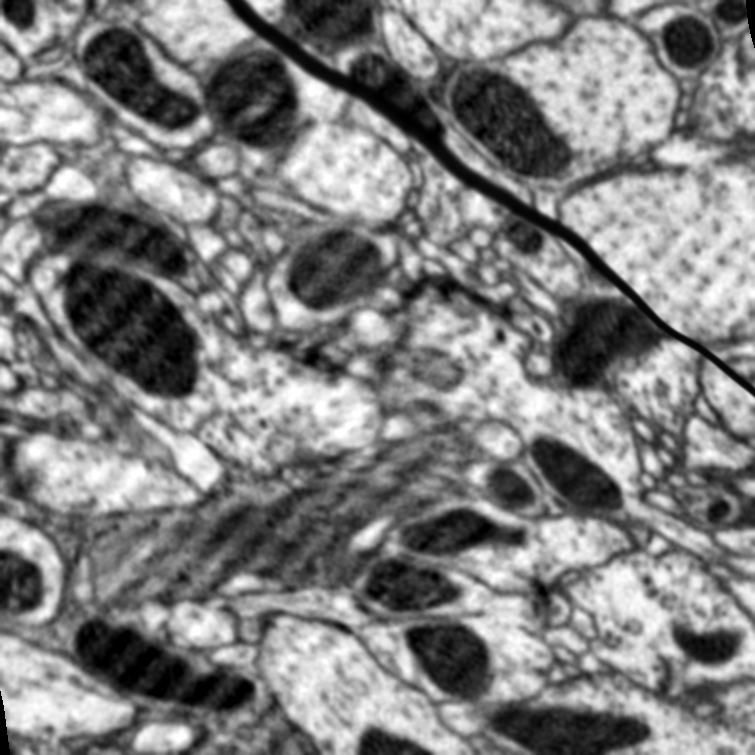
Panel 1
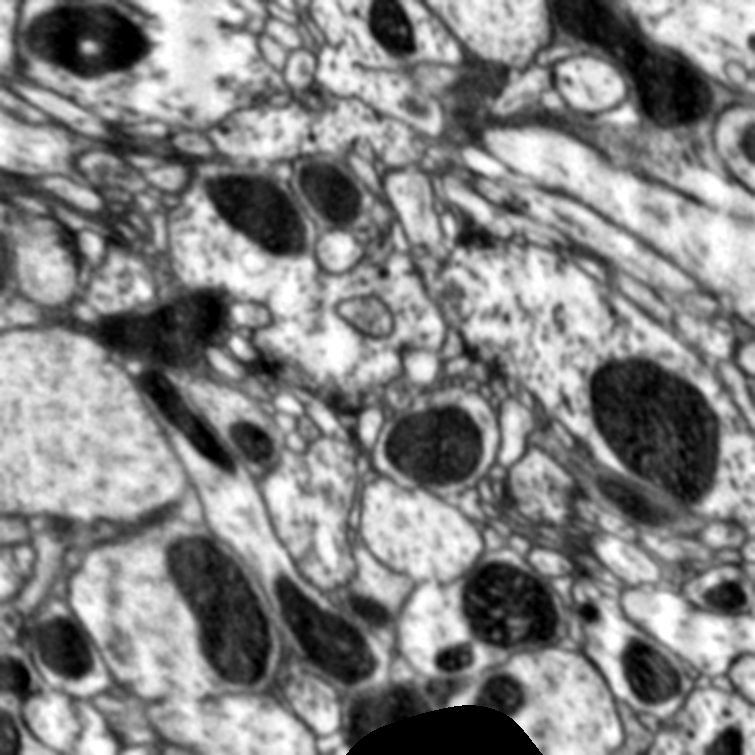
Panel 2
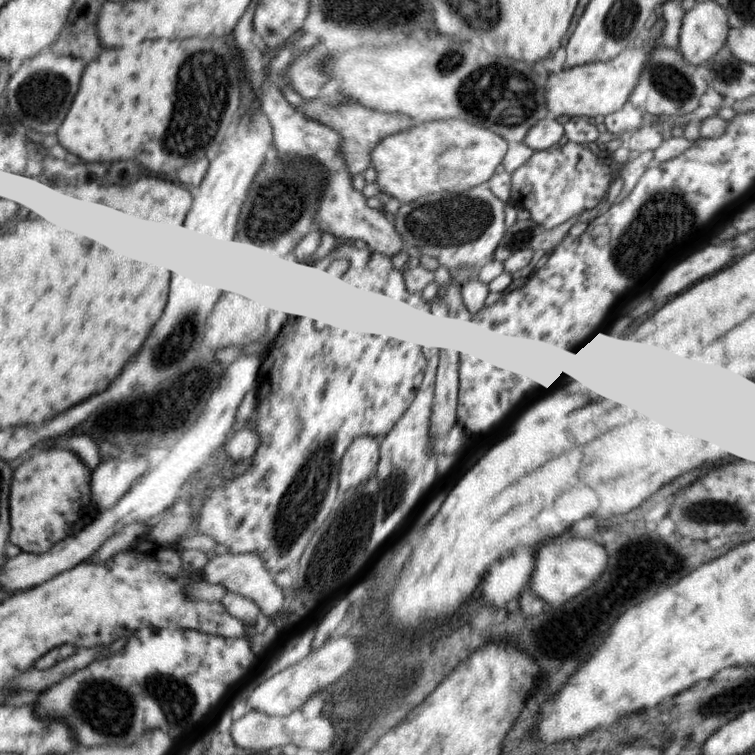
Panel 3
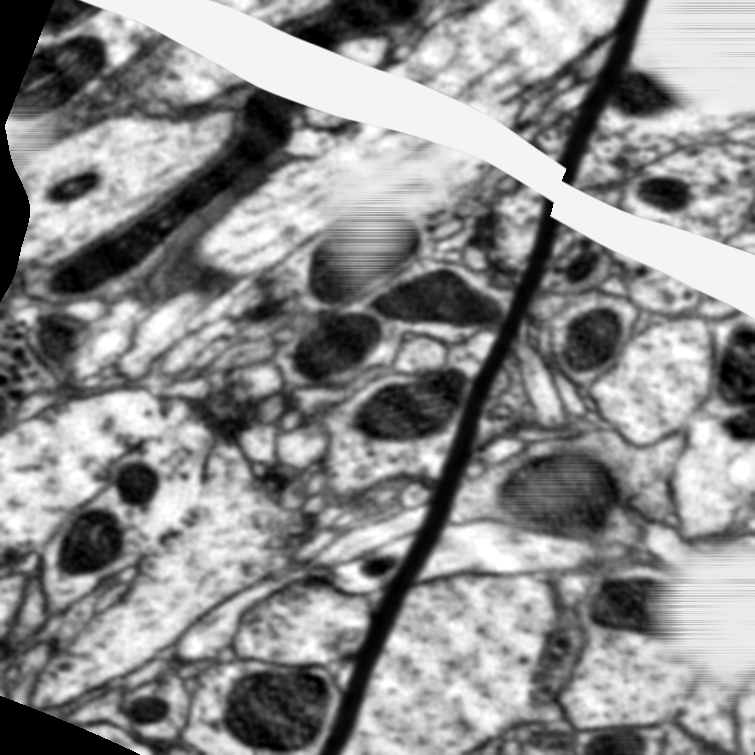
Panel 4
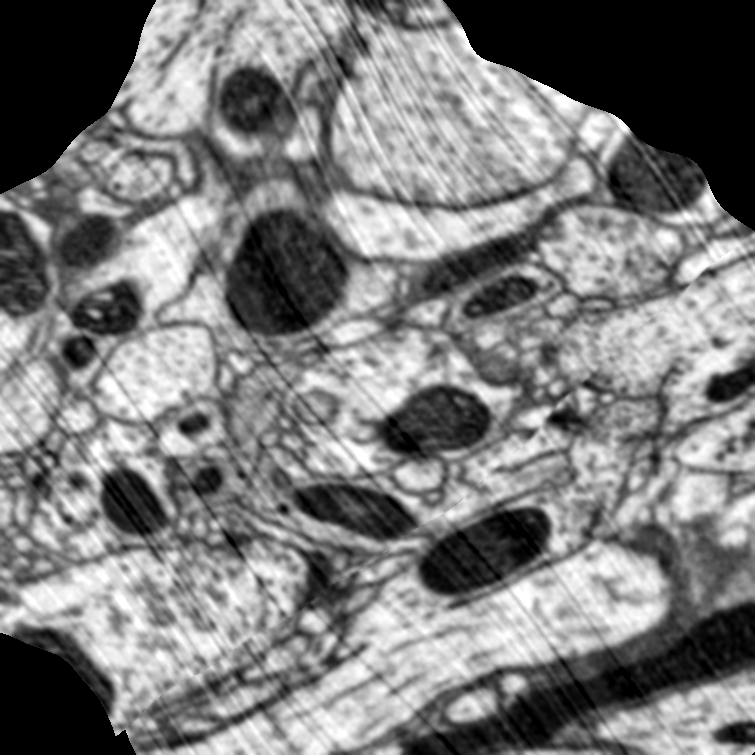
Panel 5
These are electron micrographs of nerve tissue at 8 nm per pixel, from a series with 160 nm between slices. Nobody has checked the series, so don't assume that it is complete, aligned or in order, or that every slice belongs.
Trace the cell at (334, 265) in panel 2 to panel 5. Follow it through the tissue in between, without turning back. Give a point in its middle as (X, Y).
(421, 475)

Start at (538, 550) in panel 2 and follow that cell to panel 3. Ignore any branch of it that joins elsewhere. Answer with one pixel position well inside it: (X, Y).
(545, 133)

